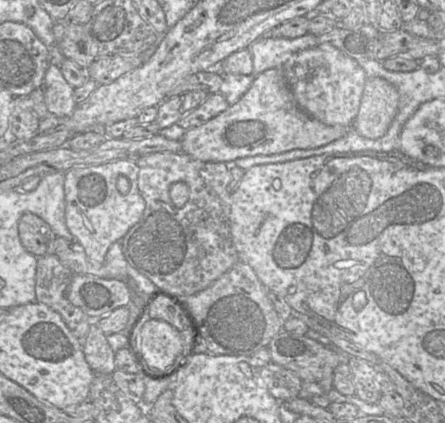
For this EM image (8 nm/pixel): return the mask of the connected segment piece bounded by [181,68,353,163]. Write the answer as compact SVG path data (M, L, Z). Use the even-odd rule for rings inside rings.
M268 69L253 81L241 99L209 121L186 130L181 143L183 153L203 162L228 163L256 155L274 155L294 149L313 149L344 137L352 127L326 125L309 116L296 103L280 69Z

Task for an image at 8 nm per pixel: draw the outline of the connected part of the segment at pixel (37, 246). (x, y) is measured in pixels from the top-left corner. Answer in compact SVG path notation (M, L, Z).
M24 213L18 223L19 238L24 248L40 257L54 254L54 242L57 235L49 224L32 213Z

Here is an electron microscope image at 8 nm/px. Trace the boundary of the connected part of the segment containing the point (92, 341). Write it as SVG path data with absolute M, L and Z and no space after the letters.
M93 321L82 349L87 363L95 374L112 374L116 370L115 351L108 344L106 335Z

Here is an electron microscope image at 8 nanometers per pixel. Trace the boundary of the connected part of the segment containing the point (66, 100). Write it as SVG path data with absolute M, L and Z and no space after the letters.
M51 64L45 74L42 90L48 113L58 118L69 117L75 110L74 88L64 78L60 67Z

